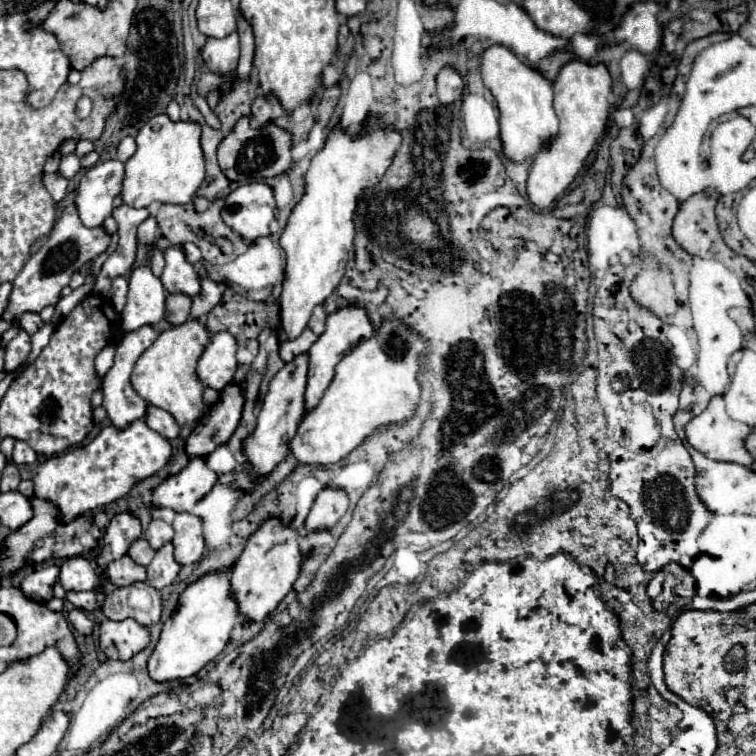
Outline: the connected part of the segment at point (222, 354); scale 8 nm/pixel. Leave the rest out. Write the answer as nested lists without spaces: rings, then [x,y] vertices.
[[[226,331],[212,335],[196,367],[200,381],[216,391],[222,391],[232,381],[236,369],[236,339]]]

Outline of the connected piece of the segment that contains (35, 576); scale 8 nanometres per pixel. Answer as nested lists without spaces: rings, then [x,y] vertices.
[[[44,565],[44,567],[38,567],[32,573],[28,573],[22,579],[20,589],[22,589],[24,597],[28,597],[32,601],[48,603],[52,599],[52,587],[56,581],[58,581],[58,567]]]

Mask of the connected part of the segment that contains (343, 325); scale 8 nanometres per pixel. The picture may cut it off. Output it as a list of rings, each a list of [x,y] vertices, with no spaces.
[[[344,307],[332,315],[328,315],[326,331],[318,337],[318,341],[308,351],[308,381],[306,381],[306,393],[304,393],[306,413],[312,411],[320,403],[326,387],[330,385],[330,381],[334,377],[334,367],[338,365],[338,361],[342,361],[342,357],[346,353],[350,353],[350,349],[354,349],[354,345],[358,343],[360,337],[372,337],[372,331],[374,329],[362,307]]]

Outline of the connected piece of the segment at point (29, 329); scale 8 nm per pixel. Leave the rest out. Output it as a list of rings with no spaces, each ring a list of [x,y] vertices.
[[[24,313],[22,317],[20,317],[20,325],[22,325],[22,329],[26,331],[26,333],[36,333],[42,325],[44,325],[44,321],[40,319],[40,315],[38,313]]]

